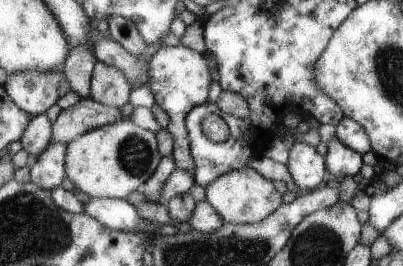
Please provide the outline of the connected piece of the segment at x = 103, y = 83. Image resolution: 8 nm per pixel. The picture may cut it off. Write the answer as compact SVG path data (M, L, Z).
M101 61L95 63L92 74L90 98L96 103L122 109L128 104L131 87L124 73Z

